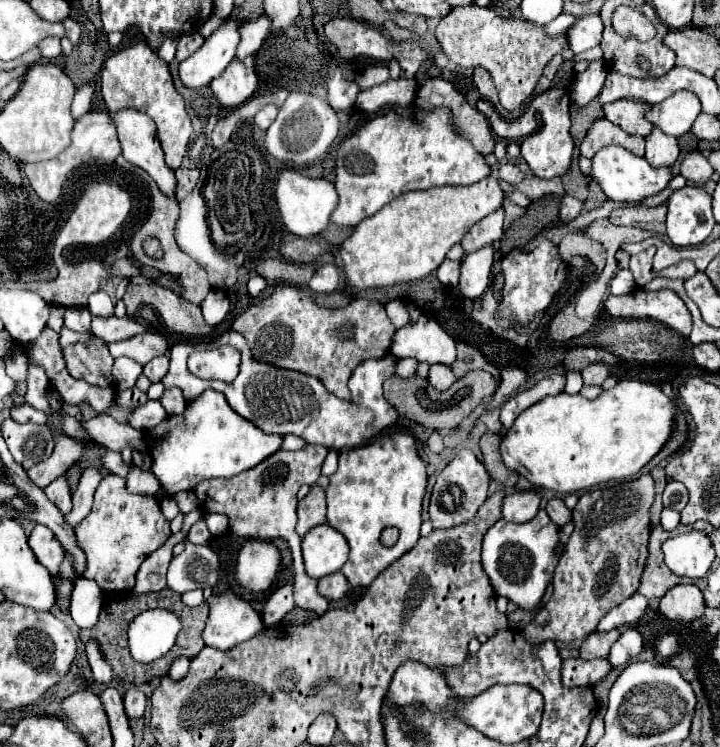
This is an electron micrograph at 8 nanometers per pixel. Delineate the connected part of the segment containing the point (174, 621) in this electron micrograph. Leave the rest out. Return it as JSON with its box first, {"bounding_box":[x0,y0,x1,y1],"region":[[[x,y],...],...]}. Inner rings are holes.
{"bounding_box":[129,609,181,663],"region":[[[169,609],[143,611],[129,625],[129,649],[135,661],[153,663],[163,657],[181,631],[181,619]]]}

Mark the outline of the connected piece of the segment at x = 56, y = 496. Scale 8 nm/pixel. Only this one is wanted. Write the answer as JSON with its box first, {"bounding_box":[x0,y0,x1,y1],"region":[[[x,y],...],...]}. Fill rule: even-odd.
{"bounding_box":[43,475,73,515],"region":[[[61,475],[61,477],[55,479],[51,485],[47,485],[43,491],[45,491],[45,495],[49,497],[49,501],[53,501],[53,503],[61,509],[63,515],[67,515],[67,513],[71,511],[73,503],[71,503],[71,489],[69,489],[67,477]]]}

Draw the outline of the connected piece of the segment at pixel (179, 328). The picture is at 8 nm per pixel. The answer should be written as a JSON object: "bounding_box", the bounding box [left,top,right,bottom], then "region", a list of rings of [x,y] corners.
{"bounding_box":[123,283,213,337],"region":[[[129,283],[123,295],[123,301],[127,305],[129,317],[133,317],[135,309],[141,303],[149,303],[163,315],[163,321],[171,331],[193,335],[193,337],[205,337],[213,333],[213,327],[207,325],[201,315],[201,307],[185,301],[183,297],[179,297],[179,293],[171,289],[157,287],[157,285]]]}

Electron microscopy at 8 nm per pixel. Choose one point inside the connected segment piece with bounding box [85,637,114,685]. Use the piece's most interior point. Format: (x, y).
(102, 672)

